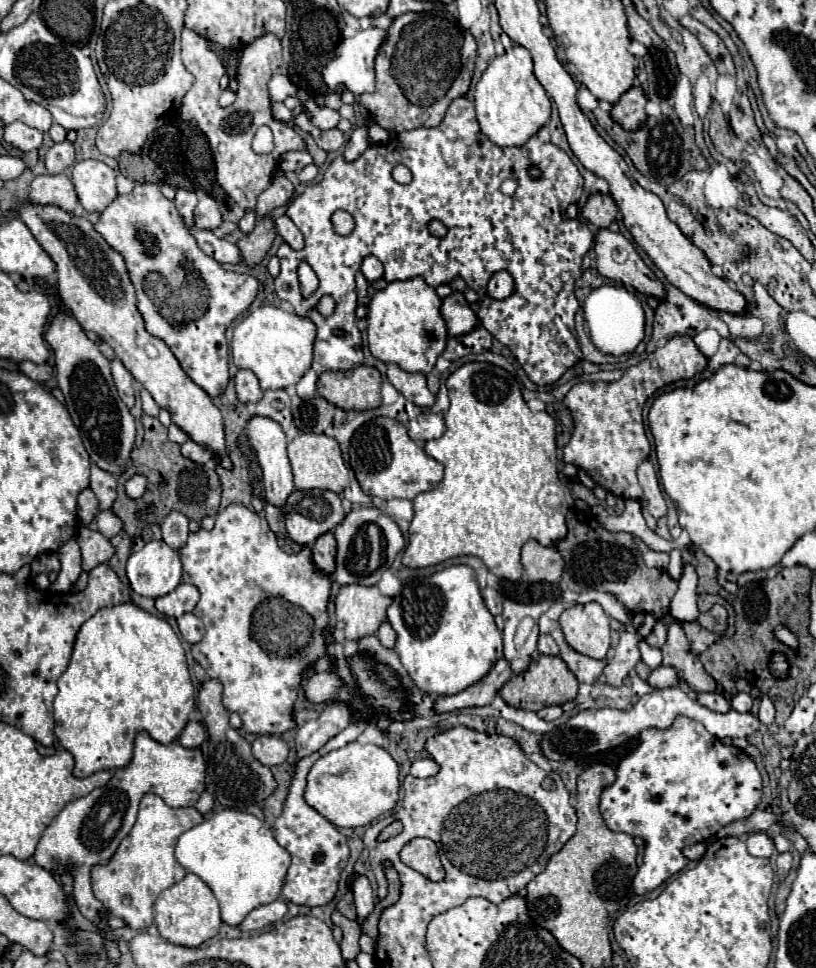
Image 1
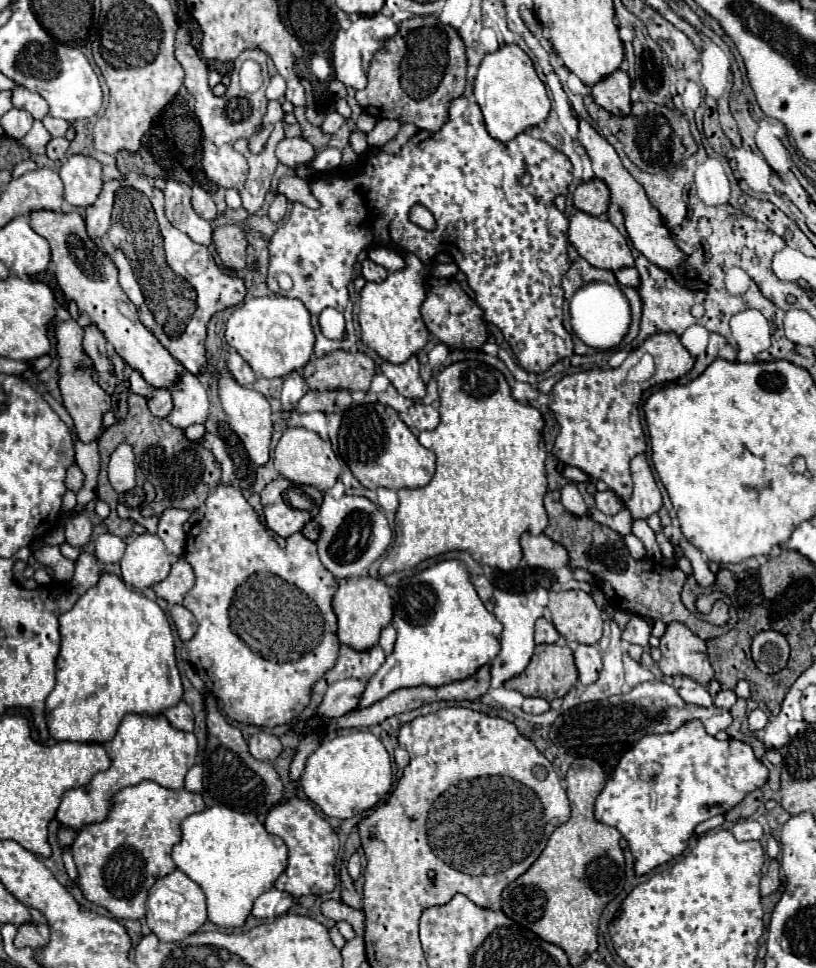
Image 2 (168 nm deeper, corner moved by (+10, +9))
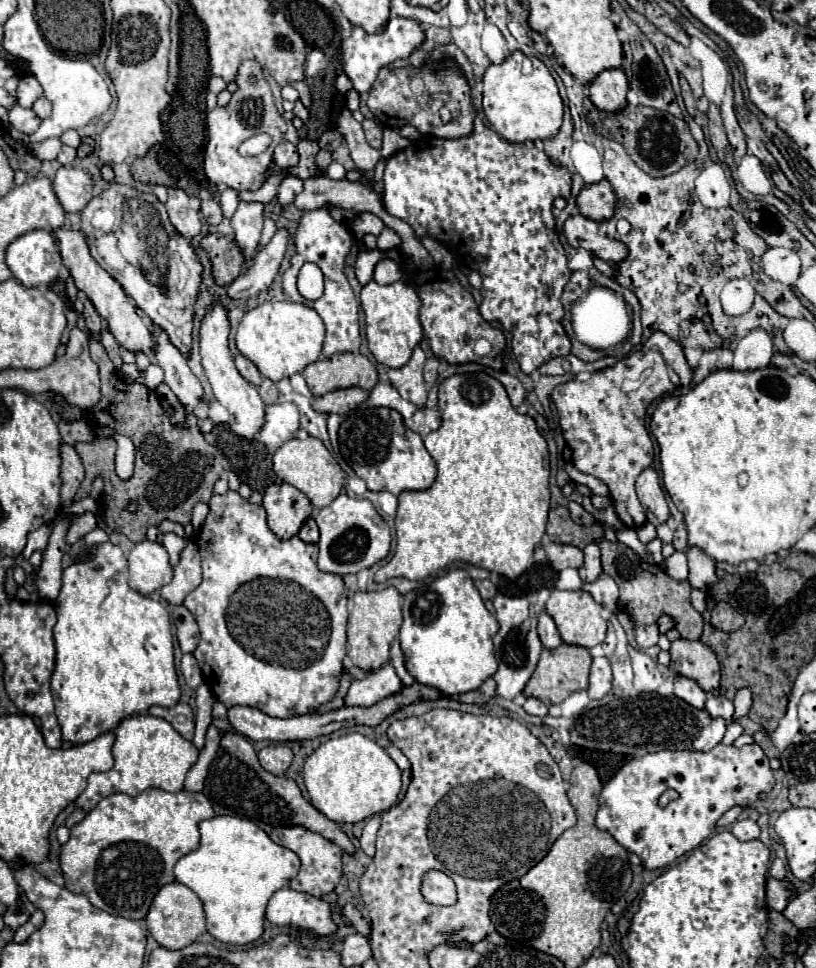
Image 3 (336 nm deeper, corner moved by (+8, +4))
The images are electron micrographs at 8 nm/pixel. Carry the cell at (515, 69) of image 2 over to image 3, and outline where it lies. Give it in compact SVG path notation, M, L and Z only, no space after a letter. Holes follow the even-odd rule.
M514 51L510 57L504 59L504 63L490 65L486 69L484 79L482 79L482 83L484 83L484 113L486 113L486 119L490 121L490 127L510 143L524 143L524 141L536 141L536 139L544 141L544 139L554 137L560 131L560 125L564 119L564 103L562 103L558 85L556 85L554 77L550 75L548 67L540 59L532 57L534 71L530 75L524 75L522 61L524 61L522 51Z

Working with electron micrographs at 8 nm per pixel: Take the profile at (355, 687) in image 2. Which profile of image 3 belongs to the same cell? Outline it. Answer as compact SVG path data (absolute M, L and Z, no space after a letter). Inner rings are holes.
M384 665L378 671L368 673L364 679L354 681L346 695L346 705L358 705L358 707L370 707L390 695L396 695L402 691L402 681L396 675L392 665Z

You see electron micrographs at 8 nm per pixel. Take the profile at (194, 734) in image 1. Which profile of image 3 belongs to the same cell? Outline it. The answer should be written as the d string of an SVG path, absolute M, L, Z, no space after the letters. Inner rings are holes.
M176 703L174 707L150 707L148 715L162 717L188 741L194 737L194 713L186 703Z

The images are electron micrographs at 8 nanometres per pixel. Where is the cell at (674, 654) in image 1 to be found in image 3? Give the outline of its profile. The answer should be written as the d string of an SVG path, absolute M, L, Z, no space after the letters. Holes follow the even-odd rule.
M678 639L672 641L670 655L672 671L676 671L682 677L694 679L704 691L718 689L720 665L714 651L708 645L704 645L702 641Z

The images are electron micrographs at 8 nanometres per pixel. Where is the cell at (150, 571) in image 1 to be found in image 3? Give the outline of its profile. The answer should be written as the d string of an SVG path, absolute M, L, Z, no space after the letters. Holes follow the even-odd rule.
M148 539L136 543L128 553L128 563L128 585L142 595L150 595L172 581L172 565L162 543L154 543Z

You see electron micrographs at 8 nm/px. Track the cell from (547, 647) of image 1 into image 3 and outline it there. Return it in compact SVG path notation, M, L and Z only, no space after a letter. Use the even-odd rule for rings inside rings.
M546 611L540 613L540 617L538 617L538 635L540 635L540 641L546 649L554 649L562 643L560 633L556 629L556 623L552 621L552 617Z

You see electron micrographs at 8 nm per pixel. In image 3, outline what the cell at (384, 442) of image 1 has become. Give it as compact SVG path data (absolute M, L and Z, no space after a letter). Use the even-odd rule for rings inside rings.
M368 407L352 411L340 425L338 441L340 451L354 473L366 481L370 491L380 491L380 507L390 517L396 515L398 507L398 499L394 495L400 495L402 491L428 489L436 479L436 463L426 451L422 437L410 431L402 415L394 409Z

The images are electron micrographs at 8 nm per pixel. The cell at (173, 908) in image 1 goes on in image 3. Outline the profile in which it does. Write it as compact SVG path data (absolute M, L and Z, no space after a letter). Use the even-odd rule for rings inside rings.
M178 881L164 885L156 893L150 905L150 911L146 915L146 923L148 923L148 931L158 941L158 945L166 949L184 949L186 945L194 943L206 931L206 917L204 917L202 901L192 889L188 889L186 885Z

